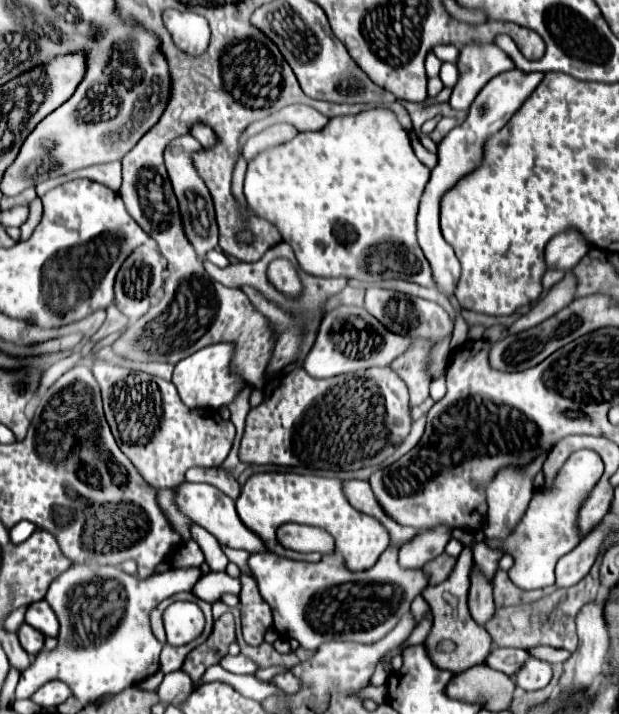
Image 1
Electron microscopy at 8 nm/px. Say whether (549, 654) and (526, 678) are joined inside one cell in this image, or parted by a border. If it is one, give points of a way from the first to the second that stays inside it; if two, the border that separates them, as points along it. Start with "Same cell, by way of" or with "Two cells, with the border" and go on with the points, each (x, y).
Two cells, with the border (530, 656), (546, 661), (547, 663), (550, 663), (552, 666)

